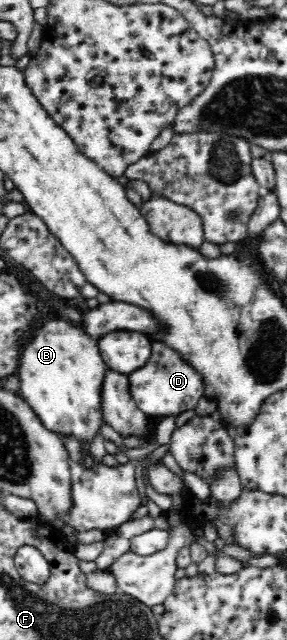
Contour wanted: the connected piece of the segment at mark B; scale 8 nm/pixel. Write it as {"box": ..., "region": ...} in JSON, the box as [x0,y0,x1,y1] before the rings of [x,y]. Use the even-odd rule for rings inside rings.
{"box":[17,317,106,442],"region":[[[57,317],[37,327],[31,341],[20,353],[17,366],[19,392],[40,416],[45,427],[61,435],[72,433],[80,440],[89,439],[90,442],[103,421],[99,412],[99,391],[106,366],[97,349],[97,341],[79,325]]]}

